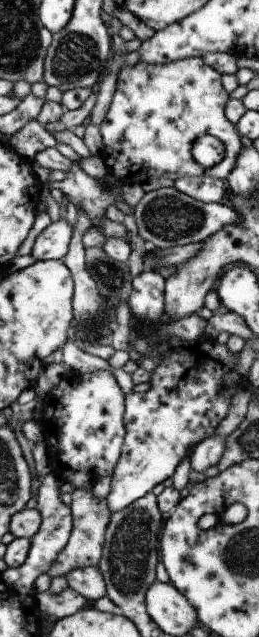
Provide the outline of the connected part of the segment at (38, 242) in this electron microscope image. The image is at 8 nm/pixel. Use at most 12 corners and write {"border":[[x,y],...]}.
{"border":[[66,220],[51,222],[37,236],[30,255],[63,259],[72,240]]}

